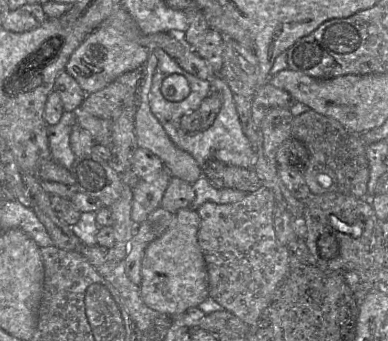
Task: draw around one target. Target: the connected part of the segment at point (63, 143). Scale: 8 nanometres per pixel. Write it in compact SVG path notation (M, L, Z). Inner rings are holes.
M64 111L59 122L48 128L52 160L68 170L77 158L70 144L71 133L76 124L76 113Z

